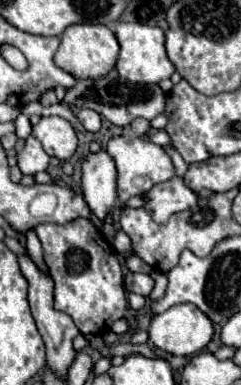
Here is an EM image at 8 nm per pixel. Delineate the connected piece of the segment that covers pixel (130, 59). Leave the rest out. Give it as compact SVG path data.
M117 21L115 35L121 45L121 53L117 59L117 71L121 77L129 79L131 83L159 83L161 79L169 79L175 73L175 67L165 53L163 31L158 26L149 26L143 21Z

